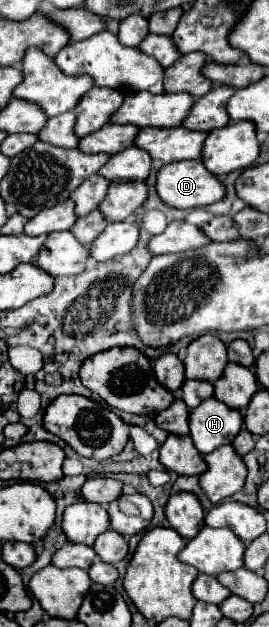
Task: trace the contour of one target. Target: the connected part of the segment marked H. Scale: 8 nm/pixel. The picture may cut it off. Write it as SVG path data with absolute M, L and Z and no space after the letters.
M205 399L189 415L191 439L201 455L211 453L213 449L233 443L243 425L243 413L231 409L219 399Z

